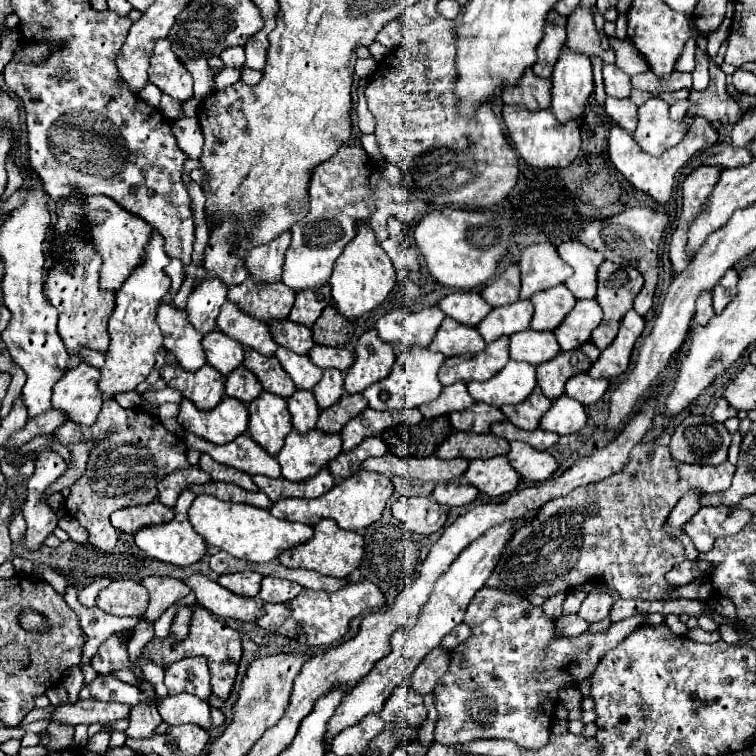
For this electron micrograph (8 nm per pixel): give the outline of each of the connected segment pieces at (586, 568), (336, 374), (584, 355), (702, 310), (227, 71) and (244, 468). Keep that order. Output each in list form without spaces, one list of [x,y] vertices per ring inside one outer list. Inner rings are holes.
[[[656,442],[638,444],[632,450],[630,462],[624,470],[596,484],[576,488],[570,494],[544,504],[532,522],[518,528],[518,532],[508,542],[496,570],[488,578],[486,586],[500,588],[504,592],[512,592],[522,598],[530,594],[540,594],[544,598],[550,598],[558,592],[572,590],[588,580],[594,580],[616,590],[620,598],[670,600],[676,588],[668,584],[664,576],[674,564],[680,564],[686,558],[686,550],[680,540],[672,540],[670,536],[664,536],[662,524],[668,518],[668,512],[672,512],[676,502],[688,490],[700,488],[704,494],[722,492],[730,488],[732,476],[734,476],[734,466],[730,462],[724,462],[720,466],[680,464],[672,460],[668,446]]]
[[[326,370],[322,380],[314,386],[314,398],[320,410],[330,408],[332,404],[336,404],[336,400],[340,400],[346,390],[344,390],[344,376],[340,370]]]
[[[586,342],[572,352],[560,352],[556,358],[538,366],[538,386],[542,388],[544,396],[556,400],[564,392],[564,384],[568,378],[588,372],[590,366],[596,362],[600,350]]]
[[[702,292],[700,300],[698,300],[698,312],[696,312],[696,320],[706,324],[706,320],[712,316],[712,292]]]
[[[224,68],[220,72],[220,76],[216,76],[216,90],[224,90],[226,86],[234,84],[240,80],[240,70],[232,70],[232,68]]]
[[[188,432],[184,436],[184,444],[188,450],[204,452],[204,454],[212,456],[218,464],[232,466],[250,476],[254,476],[254,474],[264,474],[268,478],[280,476],[278,460],[274,460],[274,456],[268,456],[268,452],[264,452],[264,448],[256,446],[256,442],[246,434],[238,436],[234,442],[216,446],[216,444]]]

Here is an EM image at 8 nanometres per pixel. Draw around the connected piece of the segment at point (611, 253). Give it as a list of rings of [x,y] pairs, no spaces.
[[[626,208],[622,214],[612,216],[608,220],[590,222],[580,232],[580,242],[602,252],[606,260],[624,266],[634,266],[636,270],[640,270],[640,274],[644,276],[644,288],[634,300],[634,310],[642,316],[652,308],[654,288],[658,284],[658,244],[666,224],[668,216],[664,212],[656,212],[652,208]]]

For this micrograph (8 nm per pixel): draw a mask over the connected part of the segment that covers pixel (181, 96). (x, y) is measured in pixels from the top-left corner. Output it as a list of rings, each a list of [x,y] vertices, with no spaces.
[[[156,40],[148,68],[150,82],[178,102],[192,98],[192,76],[172,52],[168,40]]]

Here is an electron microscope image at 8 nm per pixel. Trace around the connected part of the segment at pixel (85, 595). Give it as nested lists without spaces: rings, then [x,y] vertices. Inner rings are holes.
[[[100,578],[100,580],[94,580],[90,586],[86,586],[86,588],[78,594],[80,604],[82,604],[82,606],[88,606],[88,608],[90,608],[90,606],[96,606],[96,604],[94,604],[94,600],[96,600],[98,592],[100,592],[102,588],[106,588],[110,582],[112,582],[110,578]]]

